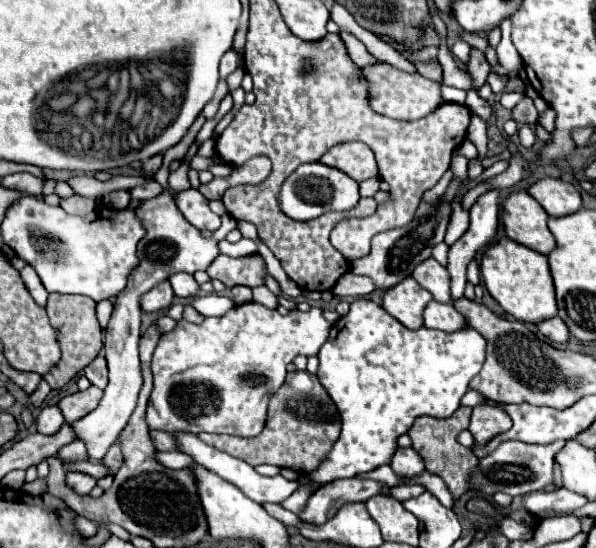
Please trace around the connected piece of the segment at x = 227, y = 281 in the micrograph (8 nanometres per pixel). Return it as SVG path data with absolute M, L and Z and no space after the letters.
M218 255L206 273L210 275L210 279L222 281L226 287L236 287L236 285L258 287L264 283L266 265L260 255L250 255L242 259Z

